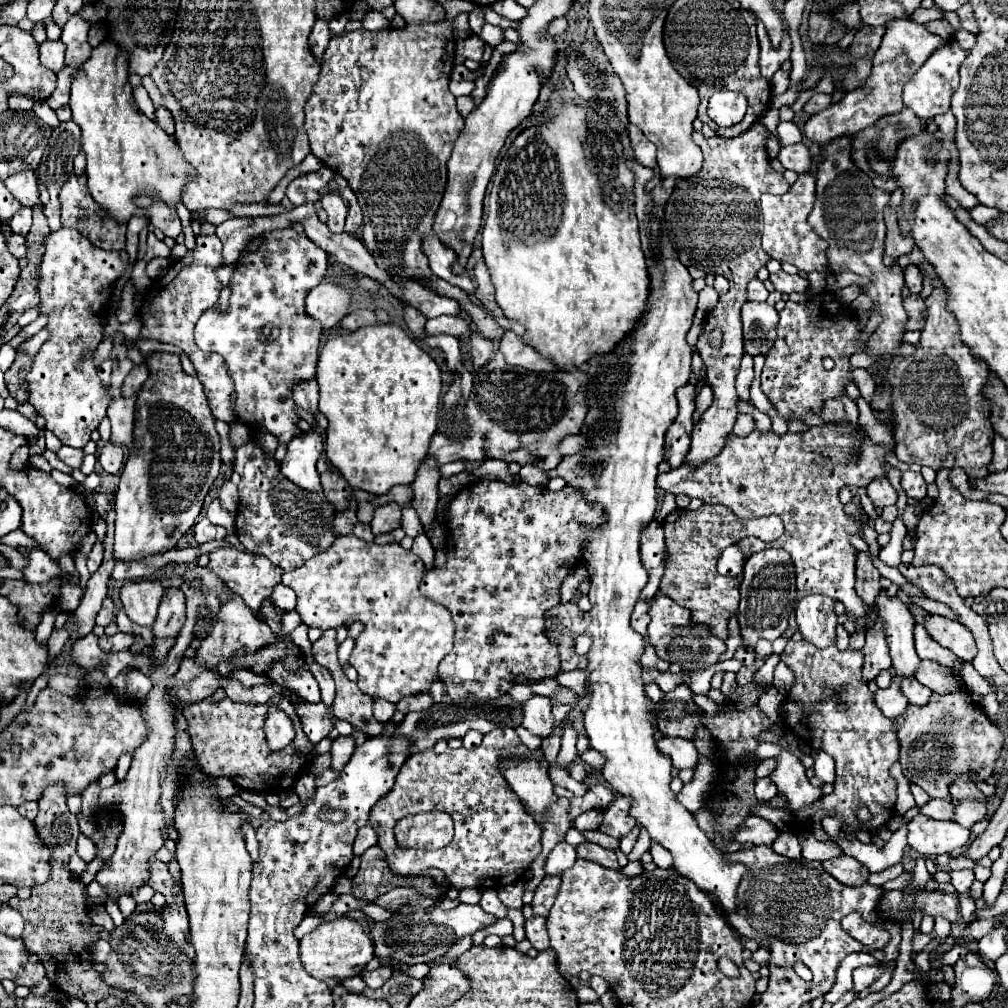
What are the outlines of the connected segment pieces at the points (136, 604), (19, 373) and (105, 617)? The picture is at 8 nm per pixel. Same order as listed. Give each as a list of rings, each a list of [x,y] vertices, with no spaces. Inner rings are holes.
[[[129,581],[121,587],[121,603],[125,613],[143,627],[153,627],[163,585],[157,581]]]
[[[17,353],[15,363],[9,367],[9,371],[5,371],[5,385],[7,385],[9,393],[19,403],[25,403],[27,401],[27,391],[23,391],[23,379],[27,375],[27,367],[29,365],[31,365],[31,357],[25,357],[25,355]]]
[[[105,597],[103,607],[97,615],[97,625],[109,625],[113,621],[113,617],[115,617],[115,603],[111,597]]]

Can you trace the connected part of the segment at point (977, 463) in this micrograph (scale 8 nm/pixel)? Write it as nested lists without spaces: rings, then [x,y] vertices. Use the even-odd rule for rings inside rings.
[[[935,287],[933,293],[925,299],[927,319],[921,331],[919,349],[909,357],[895,357],[891,363],[889,383],[893,385],[893,409],[897,427],[893,431],[895,437],[895,455],[905,463],[929,465],[935,471],[941,467],[961,467],[973,487],[975,479],[983,479],[989,475],[991,465],[991,443],[993,443],[993,425],[991,425],[991,401],[985,397],[983,389],[991,379],[991,371],[987,363],[975,359],[969,353],[969,347],[959,337],[959,323],[955,315],[947,311],[947,289]]]

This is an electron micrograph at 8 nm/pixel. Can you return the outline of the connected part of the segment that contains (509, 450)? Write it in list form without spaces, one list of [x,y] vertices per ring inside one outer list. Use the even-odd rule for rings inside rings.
[[[495,351],[493,357],[475,371],[473,391],[465,409],[469,423],[467,435],[459,439],[461,443],[455,443],[455,439],[447,439],[445,433],[435,433],[427,457],[433,457],[437,465],[443,465],[457,459],[483,461],[489,455],[491,459],[503,459],[507,463],[535,463],[547,471],[555,469],[563,459],[557,449],[559,439],[579,433],[587,413],[583,383],[585,375],[581,371],[535,373],[509,365],[503,353]],[[483,447],[489,451],[485,453]]]

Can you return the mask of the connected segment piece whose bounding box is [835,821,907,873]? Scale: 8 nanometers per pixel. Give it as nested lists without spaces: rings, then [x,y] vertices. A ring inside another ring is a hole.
[[[907,821],[901,823],[901,827],[897,831],[893,831],[891,839],[883,845],[877,847],[875,843],[861,843],[861,841],[847,841],[845,837],[835,839],[839,843],[839,847],[855,857],[859,863],[863,863],[867,869],[871,869],[871,873],[881,873],[887,867],[897,865],[903,859],[903,847],[907,845]]]

